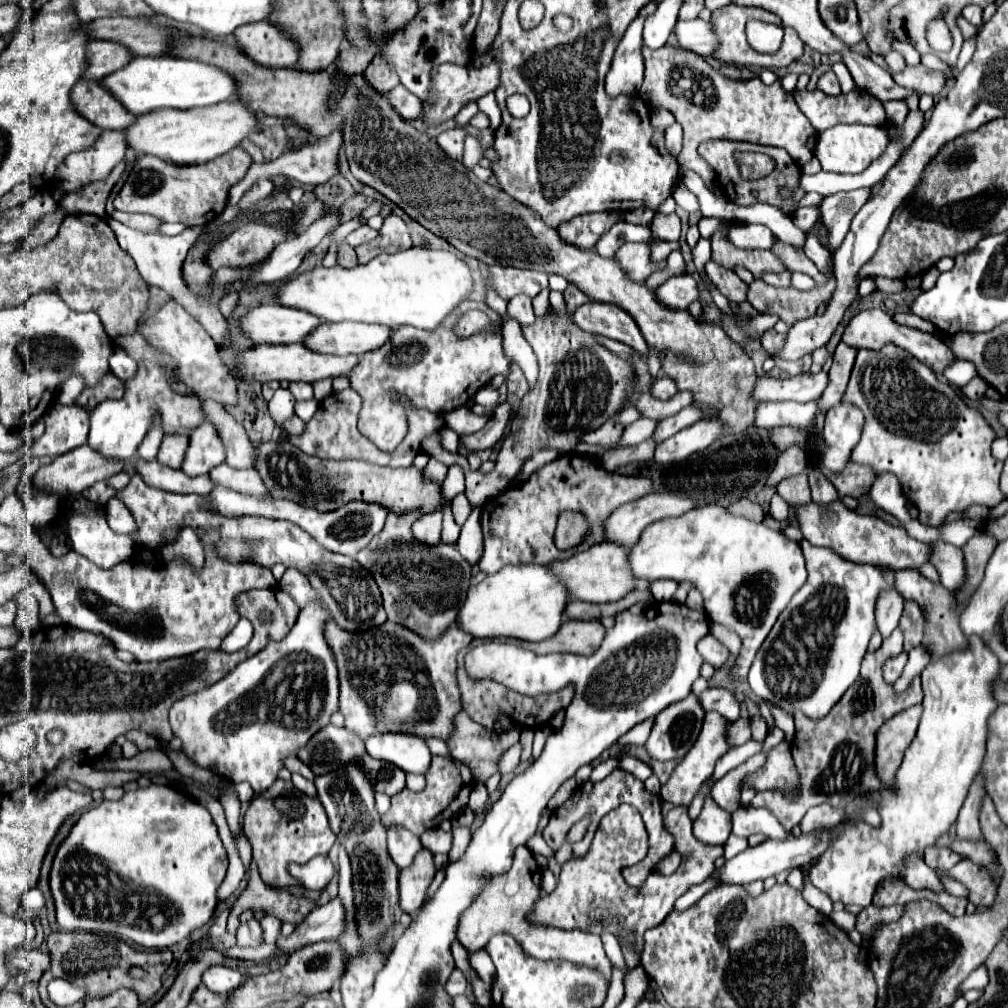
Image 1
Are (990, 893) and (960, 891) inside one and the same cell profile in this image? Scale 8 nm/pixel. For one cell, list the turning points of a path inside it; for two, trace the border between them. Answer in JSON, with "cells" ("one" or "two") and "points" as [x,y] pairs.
{"cells":"two","points":[[940,879],[948,877],[961,882],[970,892],[968,900]]}

